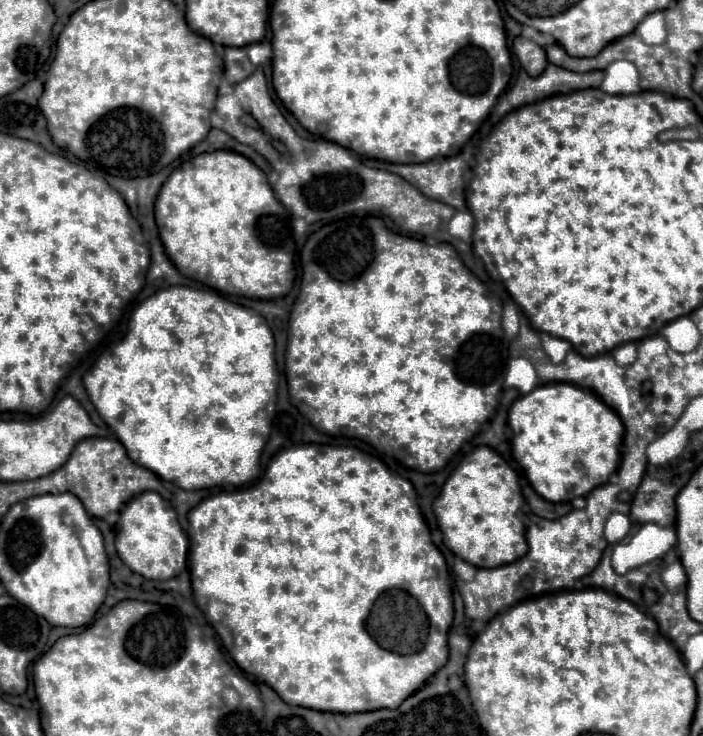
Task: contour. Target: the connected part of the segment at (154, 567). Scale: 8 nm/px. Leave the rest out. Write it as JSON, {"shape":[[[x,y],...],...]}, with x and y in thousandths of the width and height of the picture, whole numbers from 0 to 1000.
{"shape":[[[203,668],[192,674],[175,693],[164,712],[166,753],[195,780],[212,788],[238,788],[266,772],[269,734],[260,726],[249,690],[223,668]]]}

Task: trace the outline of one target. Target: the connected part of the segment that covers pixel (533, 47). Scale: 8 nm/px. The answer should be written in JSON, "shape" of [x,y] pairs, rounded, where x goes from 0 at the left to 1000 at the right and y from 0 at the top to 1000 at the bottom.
{"shape":[[[744,49],[730,54],[730,71],[735,73],[741,90],[750,95],[752,103],[767,103],[778,90],[775,68],[767,60],[761,60]]]}

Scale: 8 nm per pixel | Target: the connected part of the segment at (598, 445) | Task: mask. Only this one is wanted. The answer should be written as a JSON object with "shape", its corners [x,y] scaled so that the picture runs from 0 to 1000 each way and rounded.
{"shape":[[[809,519],[764,524],[758,533],[735,541],[724,557],[724,579],[730,584],[730,622],[747,639],[761,668],[781,682],[809,682],[835,674],[844,663],[861,658],[881,633],[881,609],[889,587],[883,568],[844,533]]]}

